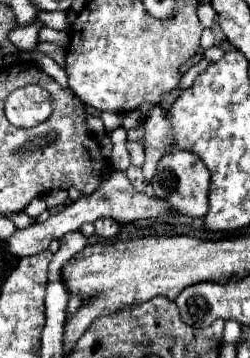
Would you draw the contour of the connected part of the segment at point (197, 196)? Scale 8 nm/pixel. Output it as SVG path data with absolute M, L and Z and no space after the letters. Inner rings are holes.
M175 150L171 154L165 154L163 160L159 160L155 176L151 180L151 190L157 198L163 198L171 204L171 208L175 208L177 214L181 216L189 216L189 218L205 218L205 214L209 212L209 202L207 202L207 194L209 194L209 170L207 166L191 152L183 152L183 150Z

